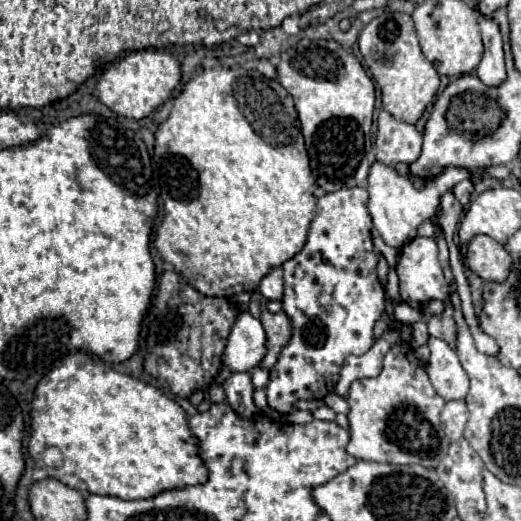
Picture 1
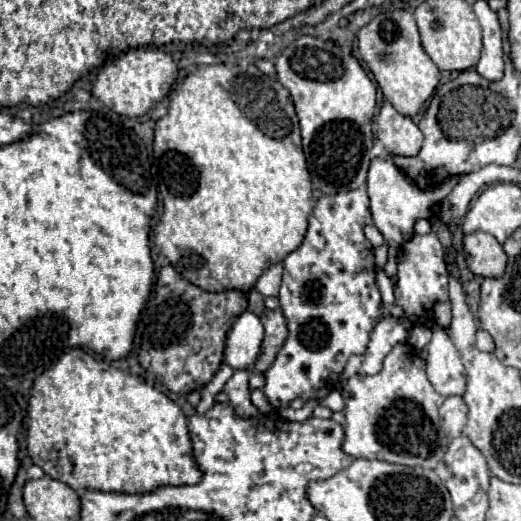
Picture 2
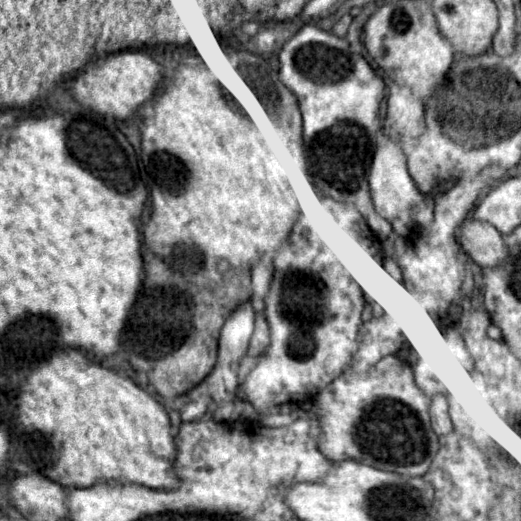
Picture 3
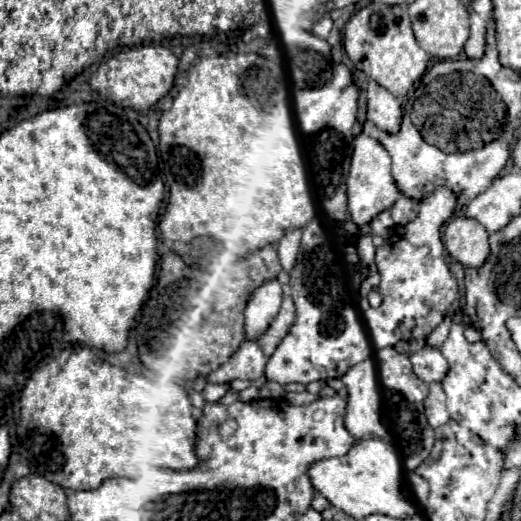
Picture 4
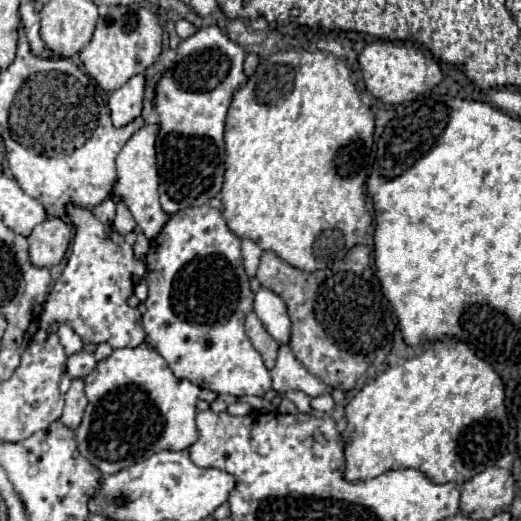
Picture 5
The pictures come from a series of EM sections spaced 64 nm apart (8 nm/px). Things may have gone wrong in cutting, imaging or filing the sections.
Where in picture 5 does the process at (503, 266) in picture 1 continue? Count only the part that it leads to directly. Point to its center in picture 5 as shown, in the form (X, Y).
(47, 242)

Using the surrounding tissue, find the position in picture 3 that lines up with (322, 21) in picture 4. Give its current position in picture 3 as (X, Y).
(341, 19)

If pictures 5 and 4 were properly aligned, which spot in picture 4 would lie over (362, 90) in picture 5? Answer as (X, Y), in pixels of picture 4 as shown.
(170, 92)

